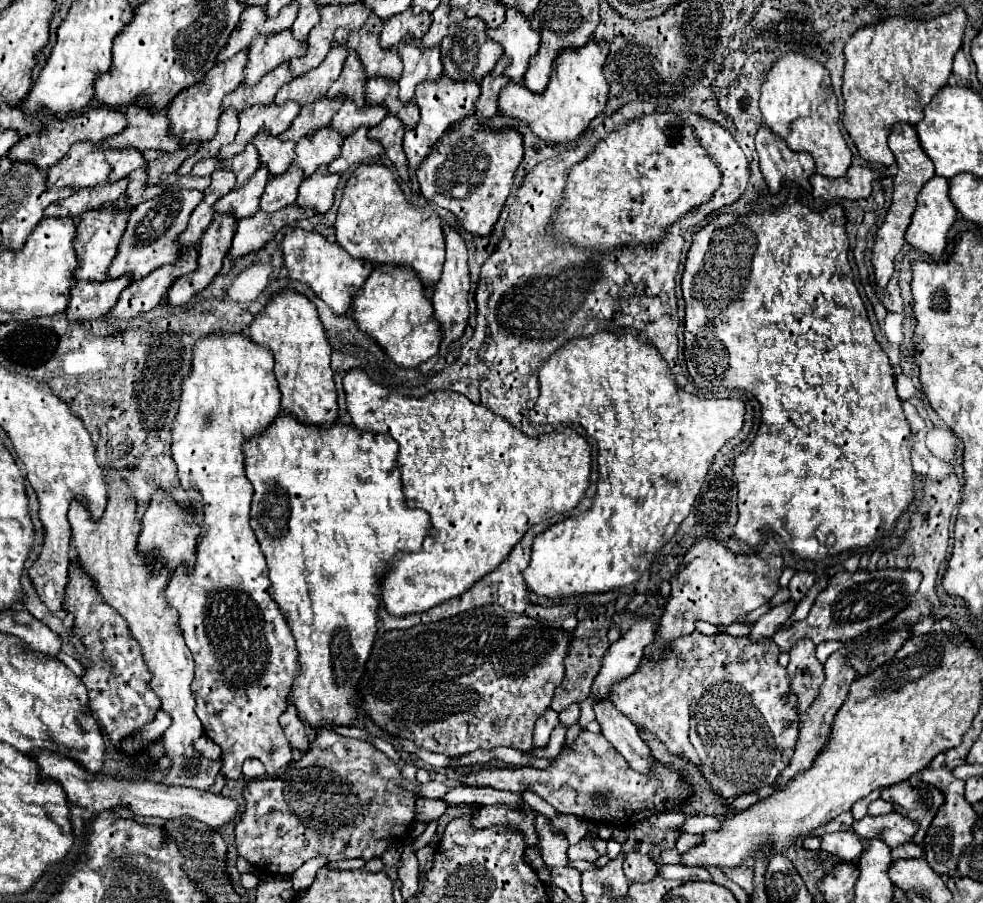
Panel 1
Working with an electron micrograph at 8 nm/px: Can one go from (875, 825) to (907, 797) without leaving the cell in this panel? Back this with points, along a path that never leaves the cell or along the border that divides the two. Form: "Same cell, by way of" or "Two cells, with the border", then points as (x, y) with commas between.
Two cells, with the border (896, 811), (902, 814), (902, 816), (905, 816), (906, 818), (909, 818), (910, 820), (913, 820), (916, 823), (918, 831), (914, 834), (912, 841)

